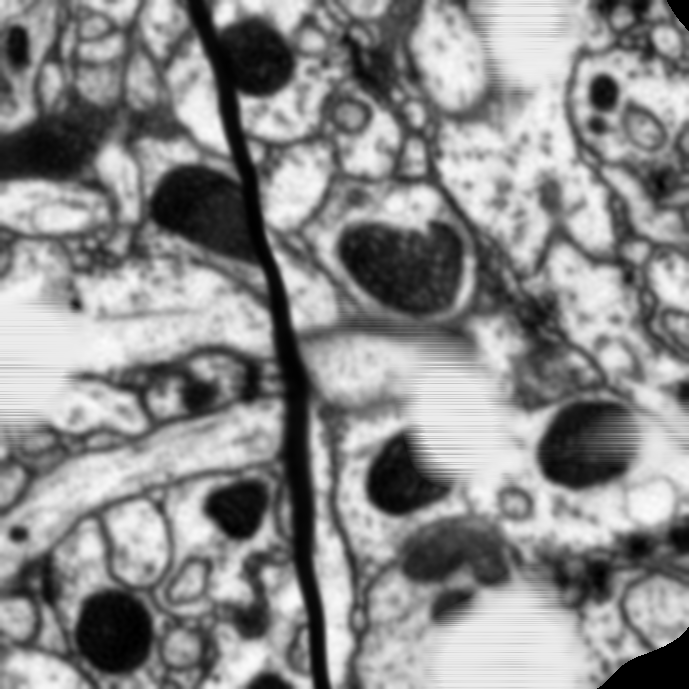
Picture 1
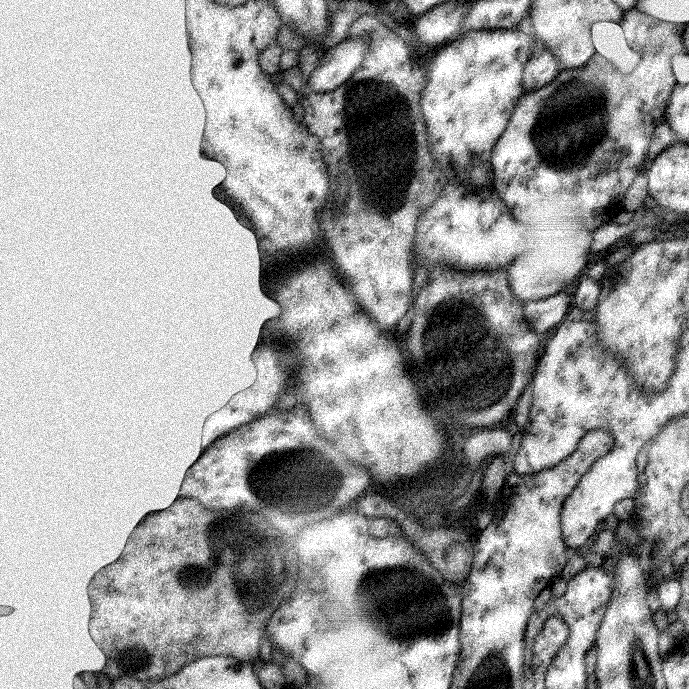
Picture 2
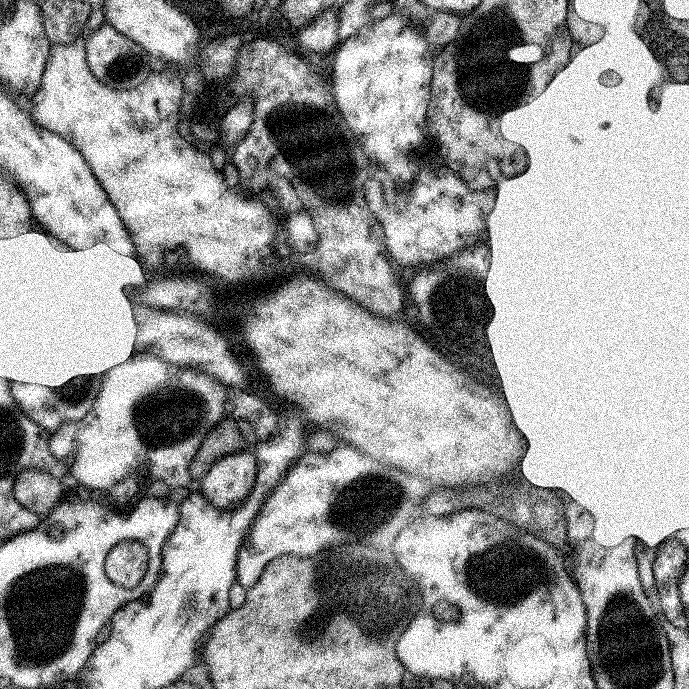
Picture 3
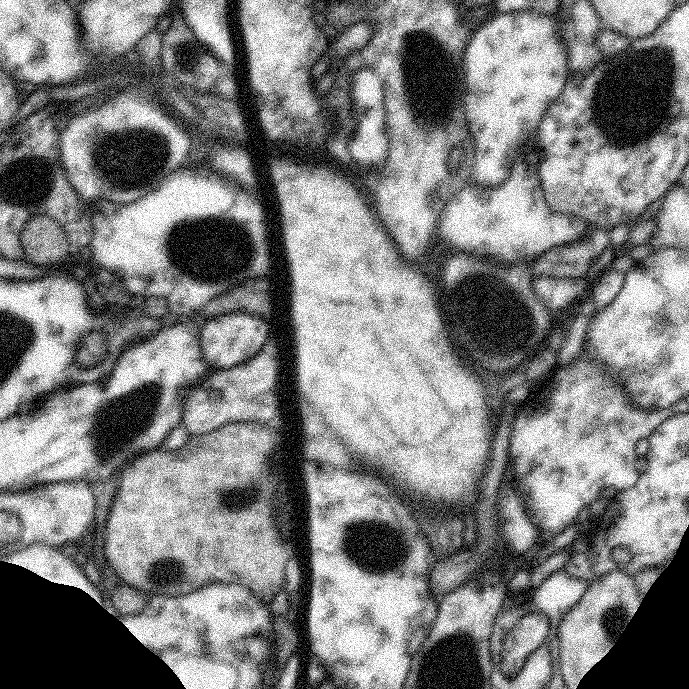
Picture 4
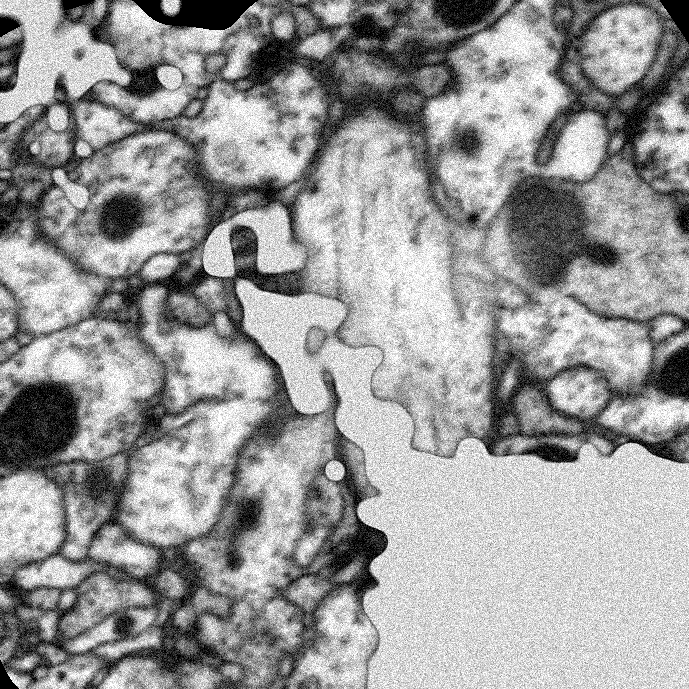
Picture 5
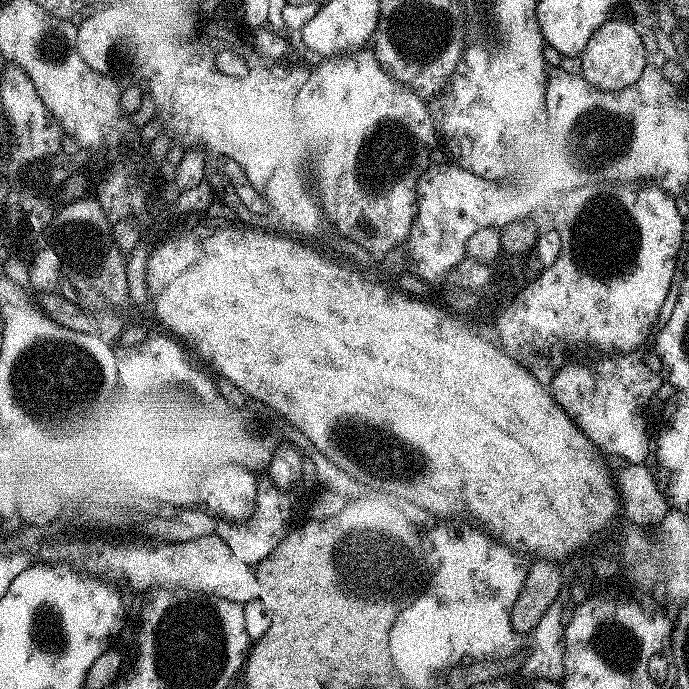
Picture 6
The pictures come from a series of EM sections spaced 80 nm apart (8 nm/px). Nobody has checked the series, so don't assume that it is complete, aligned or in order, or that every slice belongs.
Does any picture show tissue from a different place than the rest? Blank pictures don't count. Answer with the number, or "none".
none

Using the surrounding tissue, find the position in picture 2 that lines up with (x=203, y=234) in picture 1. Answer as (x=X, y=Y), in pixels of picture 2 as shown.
(x=357, y=148)

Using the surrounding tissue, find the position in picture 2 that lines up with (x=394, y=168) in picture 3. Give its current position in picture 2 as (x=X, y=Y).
(x=445, y=179)

